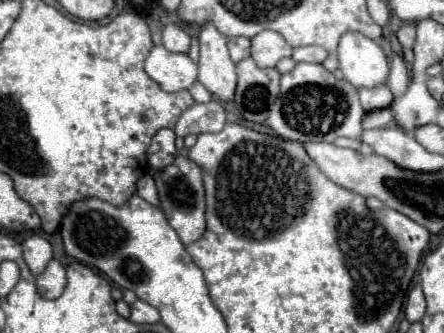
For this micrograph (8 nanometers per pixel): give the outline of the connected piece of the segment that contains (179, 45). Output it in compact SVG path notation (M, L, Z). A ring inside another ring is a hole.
M166 25L162 31L162 45L172 53L188 53L190 35L180 25Z

